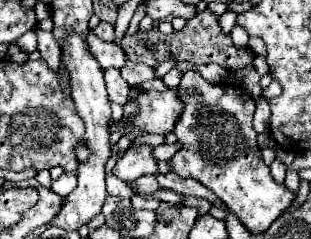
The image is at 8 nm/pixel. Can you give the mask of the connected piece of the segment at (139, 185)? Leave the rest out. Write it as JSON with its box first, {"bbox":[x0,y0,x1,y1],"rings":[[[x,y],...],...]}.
{"bbox":[128,175,160,195],"rings":[[[144,175],[144,177],[128,183],[128,185],[130,185],[130,189],[134,193],[146,193],[146,195],[152,195],[152,193],[156,193],[160,189],[158,181],[156,181],[156,175]]]}

